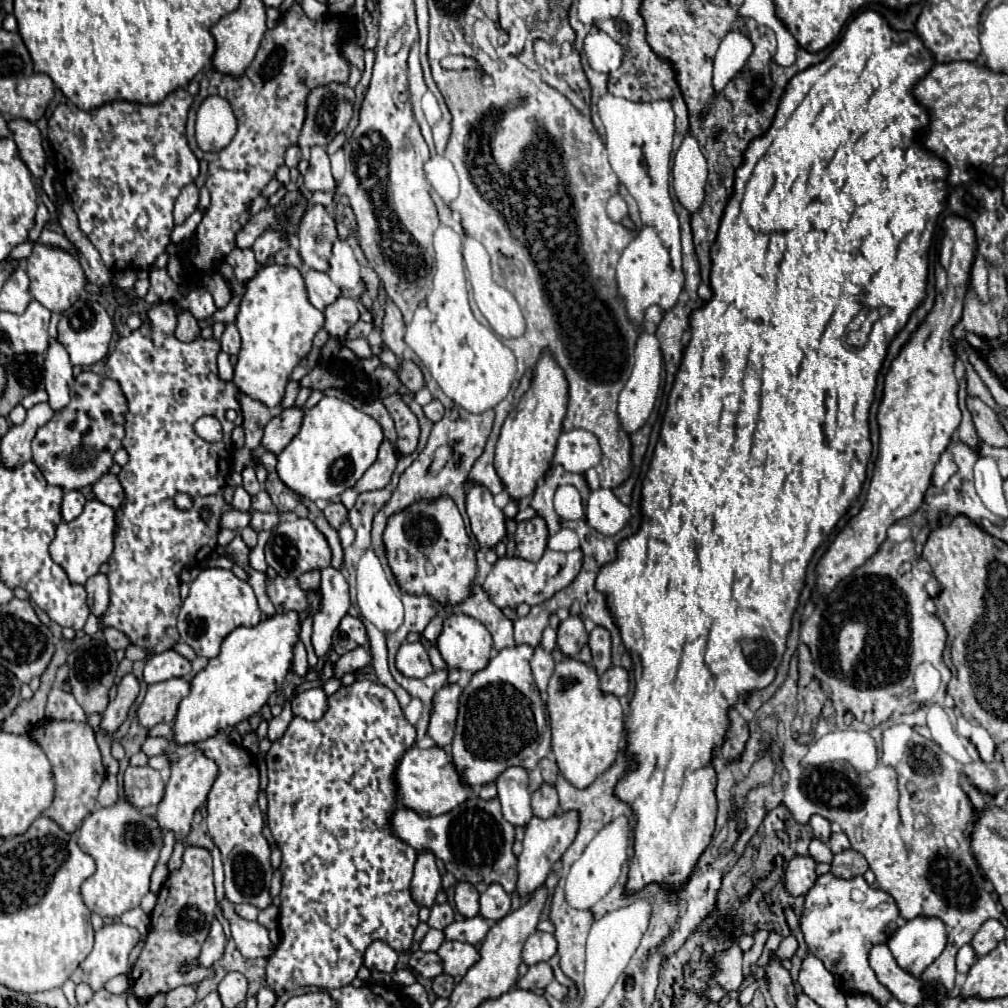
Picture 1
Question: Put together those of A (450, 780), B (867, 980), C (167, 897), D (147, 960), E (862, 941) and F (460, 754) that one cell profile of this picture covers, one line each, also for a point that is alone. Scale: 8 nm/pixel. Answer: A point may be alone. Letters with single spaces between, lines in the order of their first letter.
A
B E
C D
F

